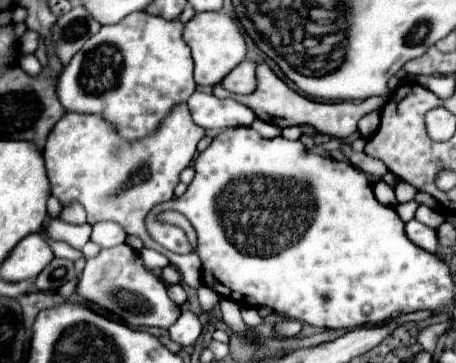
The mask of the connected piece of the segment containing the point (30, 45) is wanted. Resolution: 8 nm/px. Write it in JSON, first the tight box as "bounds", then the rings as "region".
{"bounds":[19,29,39,53],"region":[[[27,29],[27,31],[23,33],[23,37],[19,39],[19,49],[21,49],[21,53],[35,53],[37,47],[39,47],[39,33]]]}

